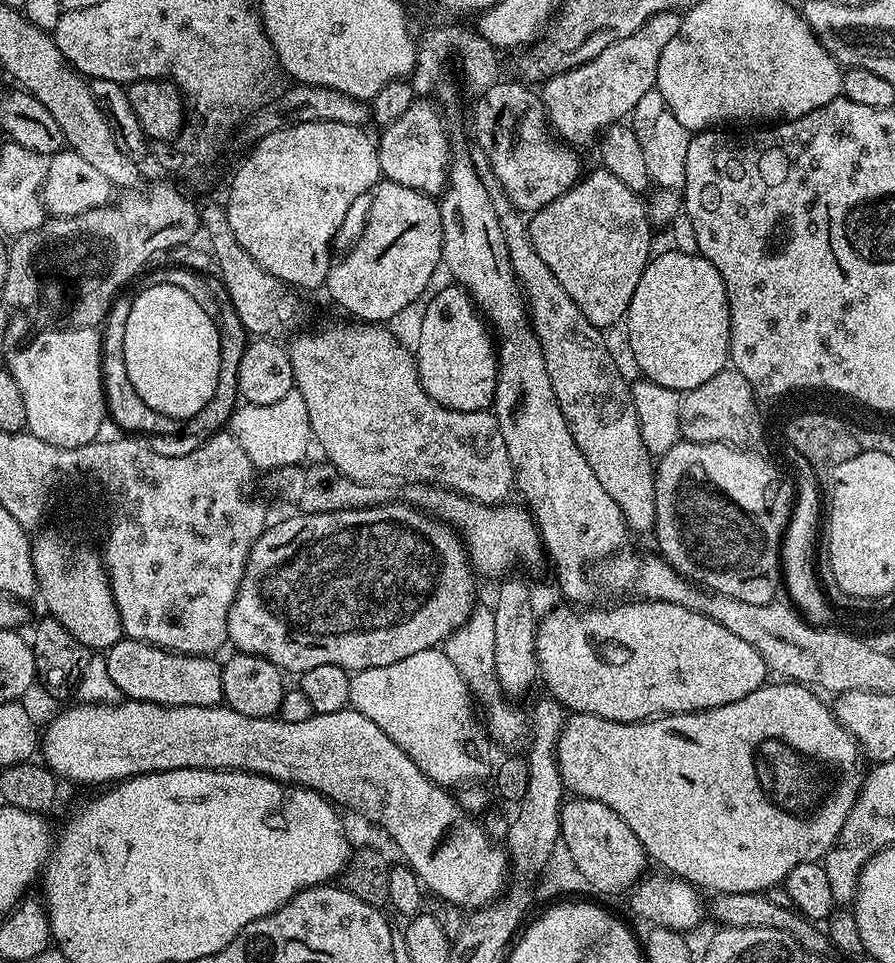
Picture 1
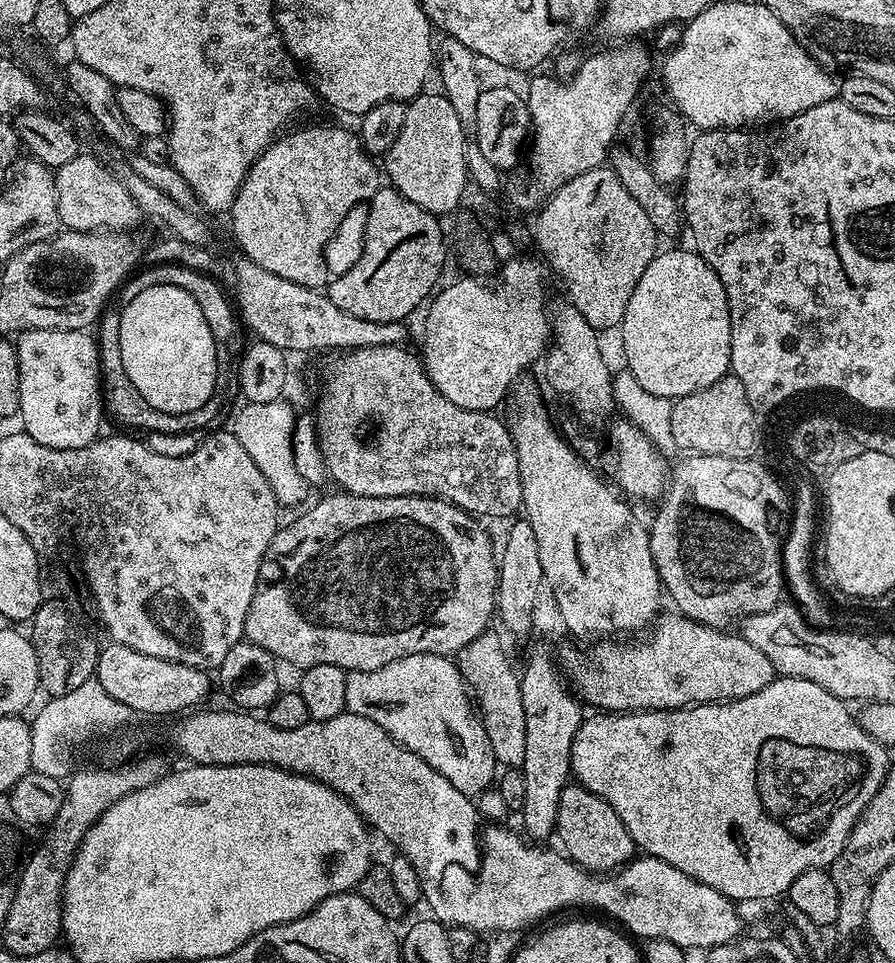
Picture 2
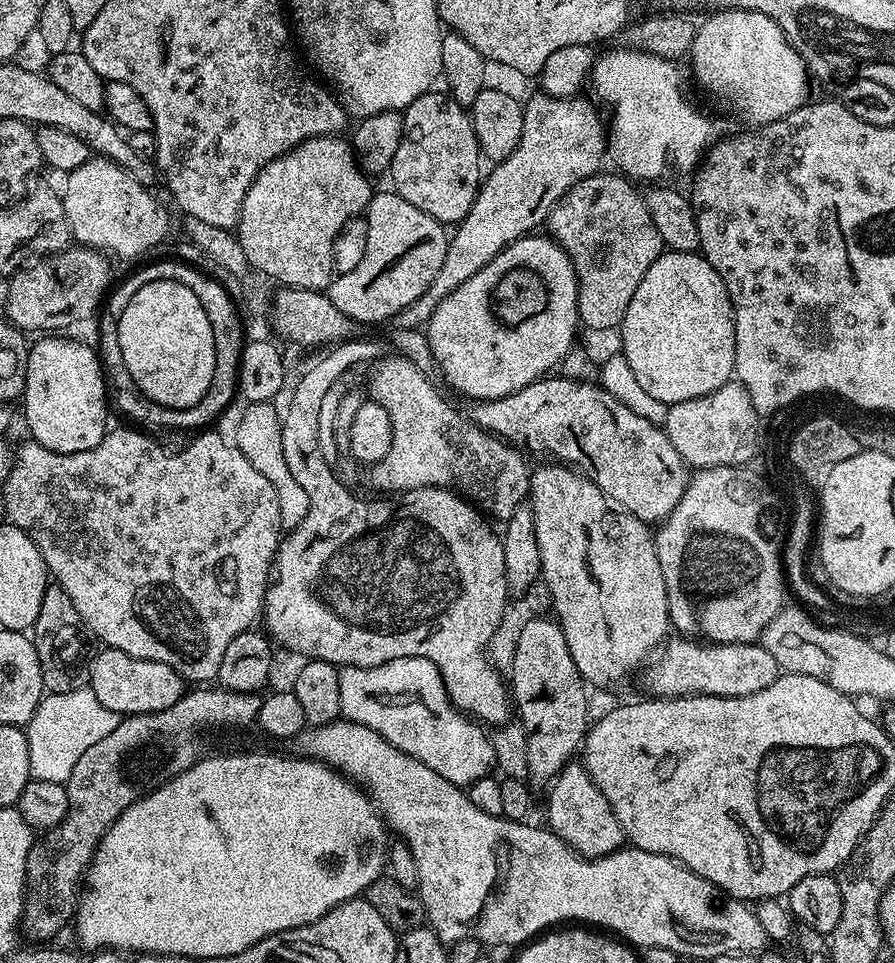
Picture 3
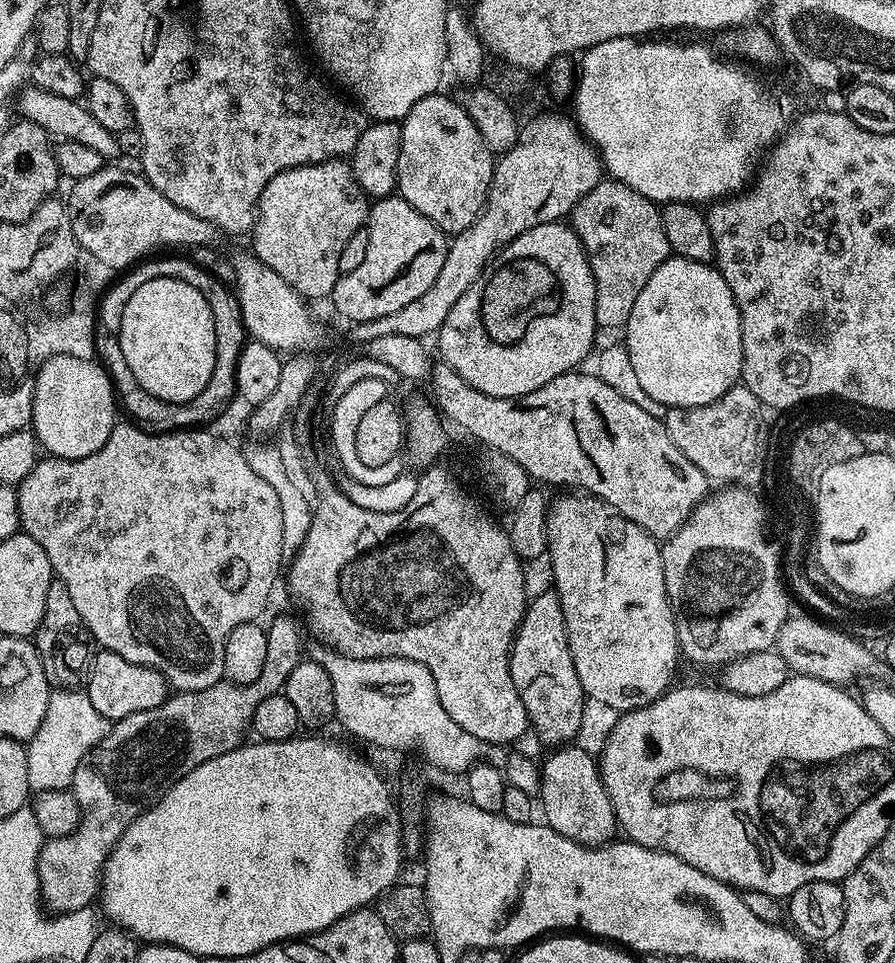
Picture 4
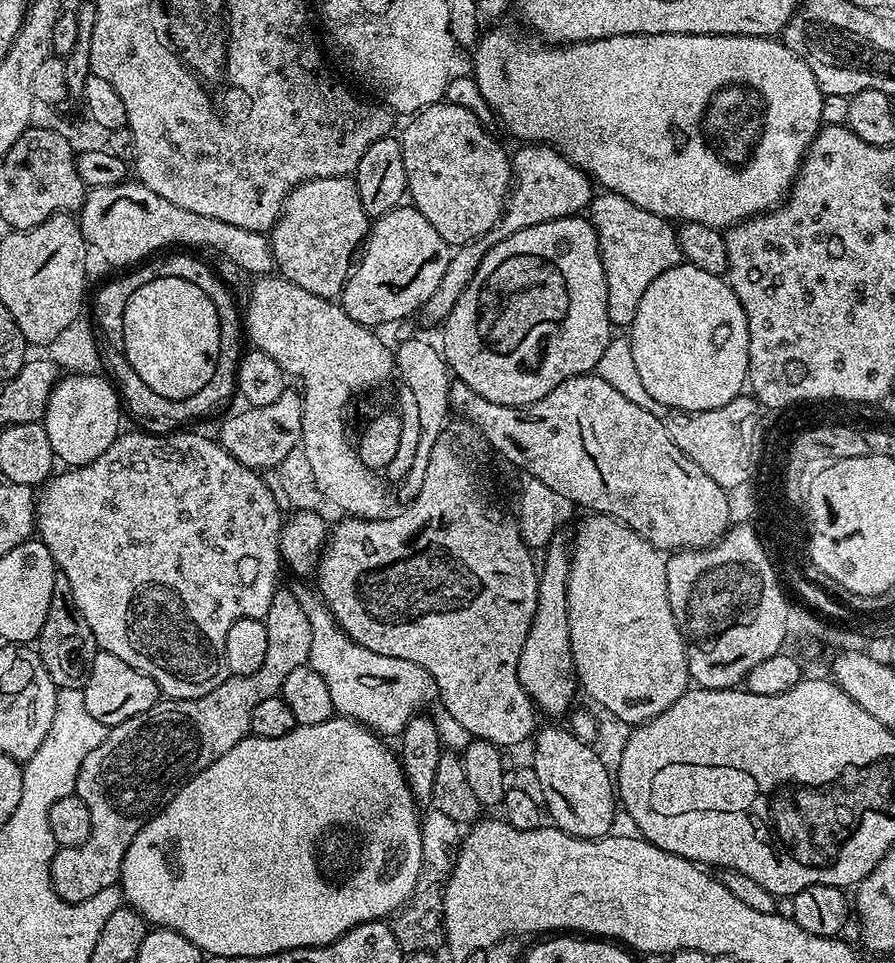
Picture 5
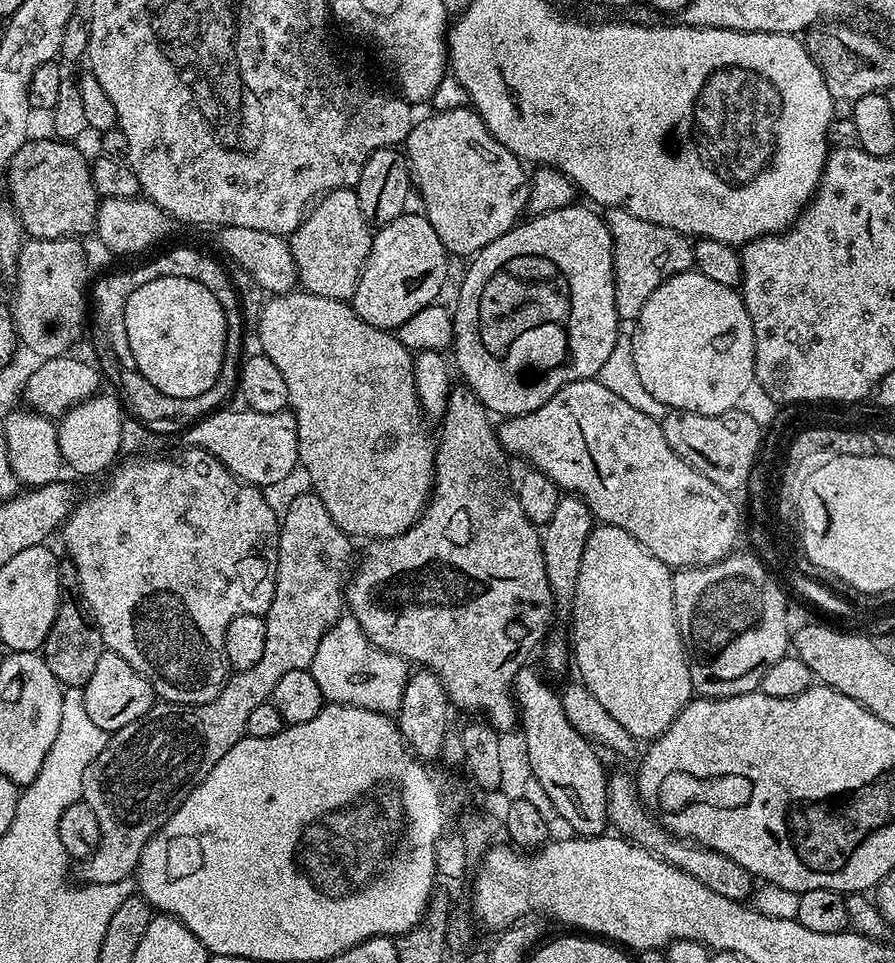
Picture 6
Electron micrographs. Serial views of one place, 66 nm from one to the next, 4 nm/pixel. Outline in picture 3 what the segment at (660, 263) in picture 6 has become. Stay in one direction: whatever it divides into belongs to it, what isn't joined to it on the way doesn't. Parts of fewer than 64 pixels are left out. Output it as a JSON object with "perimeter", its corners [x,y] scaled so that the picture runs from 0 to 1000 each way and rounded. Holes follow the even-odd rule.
{"perimeter":[[[672,177],[638,195],[610,229],[617,248],[630,256],[644,277],[651,340],[666,345],[692,342],[699,318],[704,318],[708,301],[713,301],[713,293],[717,293],[722,280],[743,261],[735,238],[726,231],[726,218],[722,218],[718,202],[706,196],[705,186],[684,179]]]}

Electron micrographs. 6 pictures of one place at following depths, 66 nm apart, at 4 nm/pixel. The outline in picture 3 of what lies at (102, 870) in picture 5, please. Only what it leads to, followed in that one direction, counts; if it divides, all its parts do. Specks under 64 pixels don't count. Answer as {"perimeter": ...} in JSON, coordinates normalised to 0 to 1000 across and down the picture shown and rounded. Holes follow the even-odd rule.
{"perimeter":[[[245,712],[220,714],[220,719],[207,718],[206,724],[194,733],[185,733],[185,737],[140,742],[124,762],[87,787],[74,815],[75,849],[64,860],[48,865],[29,891],[31,923],[25,968],[40,976],[36,978],[61,977],[58,975],[82,958],[94,907],[121,859],[147,835],[225,788],[223,767],[231,756],[273,756],[285,749],[292,720],[254,719]]]}

